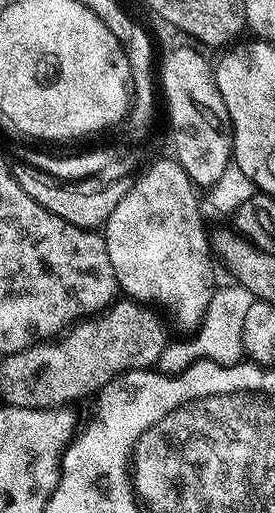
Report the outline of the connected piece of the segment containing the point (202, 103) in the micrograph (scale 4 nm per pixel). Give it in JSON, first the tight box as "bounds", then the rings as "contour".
{"bounds":[161,48,233,187],"contour":[[[196,48],[173,49],[161,65],[161,89],[169,104],[169,125],[173,128],[172,156],[192,179],[194,186],[212,187],[233,161],[233,125],[219,95],[213,69]]]}

